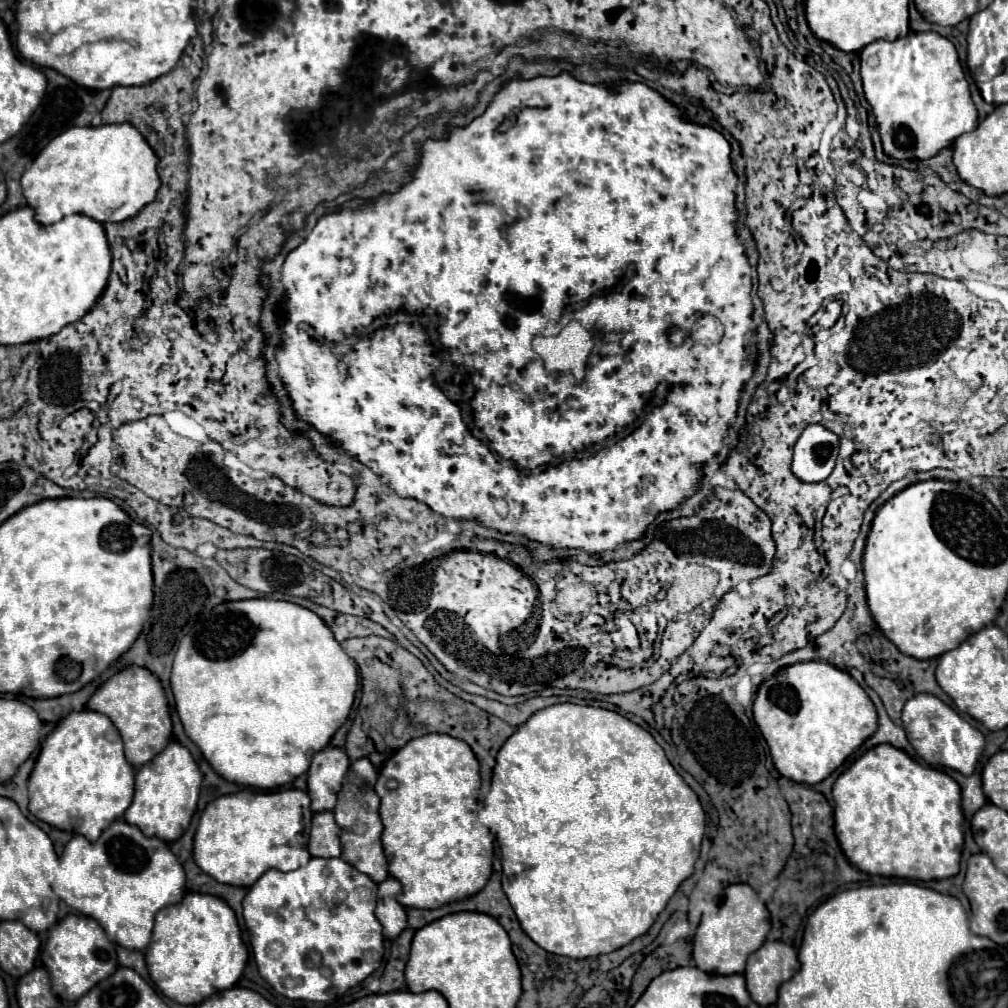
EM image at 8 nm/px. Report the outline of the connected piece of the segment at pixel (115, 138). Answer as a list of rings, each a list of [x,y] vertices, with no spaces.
[[[128,122],[124,124],[102,124],[102,126],[72,126],[36,156],[32,166],[22,174],[22,192],[28,206],[36,212],[40,224],[54,224],[68,214],[84,214],[96,222],[122,222],[136,216],[146,204],[156,198],[160,180],[156,174],[158,158],[146,144],[142,134]]]

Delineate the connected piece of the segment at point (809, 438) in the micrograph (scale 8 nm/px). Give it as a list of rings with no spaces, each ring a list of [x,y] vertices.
[[[822,424],[806,426],[794,446],[792,472],[802,482],[826,480],[838,458],[838,444],[840,438]]]

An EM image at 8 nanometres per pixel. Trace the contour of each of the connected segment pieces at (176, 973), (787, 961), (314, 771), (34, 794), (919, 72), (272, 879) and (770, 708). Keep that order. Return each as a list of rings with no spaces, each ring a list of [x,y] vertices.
[[[188,892],[182,898],[182,902],[166,906],[156,914],[152,940],[150,946],[146,948],[146,964],[152,982],[170,1000],[176,1000],[178,1004],[200,1004],[204,998],[232,988],[240,980],[246,960],[248,948],[244,950],[244,940],[236,914],[222,898],[200,892]]]
[[[766,940],[746,964],[746,988],[752,1000],[760,1006],[770,1006],[778,998],[782,982],[790,980],[800,968],[796,950],[780,940]]]
[[[324,748],[316,752],[308,768],[308,794],[312,800],[312,812],[334,810],[340,784],[350,768],[344,748]]]
[[[92,710],[70,712],[46,736],[30,774],[30,812],[54,828],[96,840],[132,802],[134,768],[124,758],[122,740],[108,716]]]
[[[912,32],[894,42],[876,40],[860,52],[864,96],[876,116],[884,152],[898,160],[932,158],[938,150],[978,126],[954,44],[936,32]]]
[[[310,858],[306,866],[292,872],[264,872],[264,876],[250,886],[242,902],[260,976],[286,998],[310,1002],[332,1002],[368,978],[380,966],[384,954],[384,934],[374,916],[376,890],[378,886],[370,876],[364,876],[342,858]]]
[[[822,660],[786,666],[764,680],[752,714],[770,748],[774,768],[802,784],[818,784],[828,778],[878,726],[876,708],[862,686],[846,670]]]

